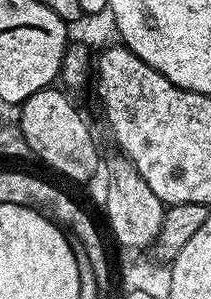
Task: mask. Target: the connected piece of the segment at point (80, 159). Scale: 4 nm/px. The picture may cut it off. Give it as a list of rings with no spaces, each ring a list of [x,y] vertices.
[[[52,85],[43,88],[20,104],[18,126],[37,160],[41,159],[46,166],[53,167],[58,174],[65,175],[76,183],[84,183],[99,167],[101,170],[100,151],[96,148],[96,139],[92,136],[87,121],[80,116],[79,109],[63,95],[63,90],[60,92],[55,89]]]

